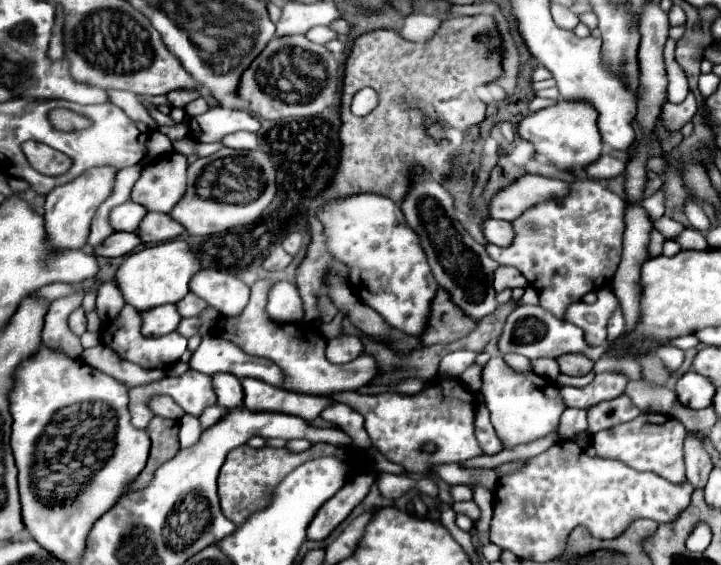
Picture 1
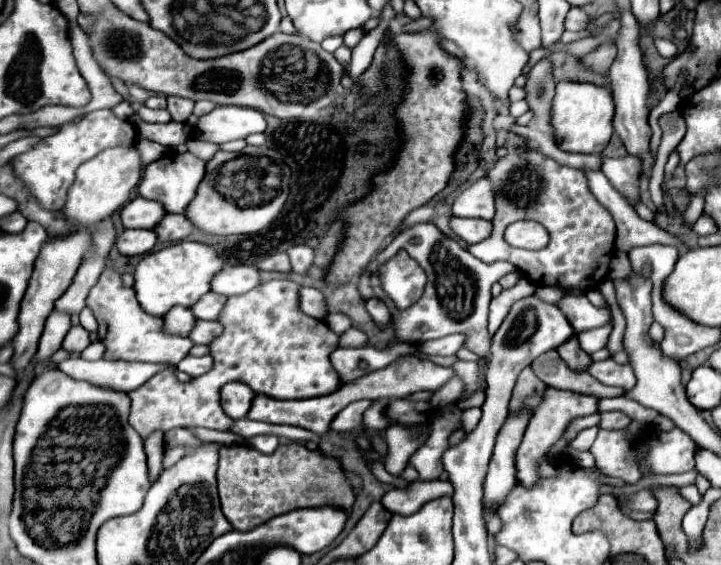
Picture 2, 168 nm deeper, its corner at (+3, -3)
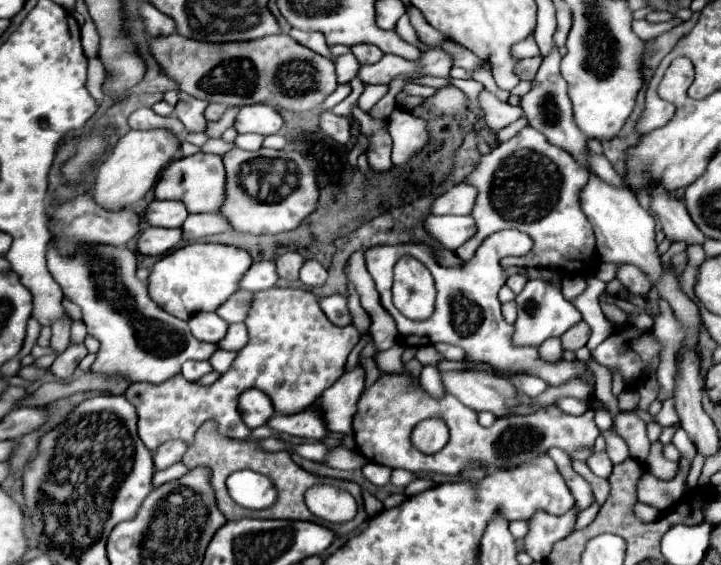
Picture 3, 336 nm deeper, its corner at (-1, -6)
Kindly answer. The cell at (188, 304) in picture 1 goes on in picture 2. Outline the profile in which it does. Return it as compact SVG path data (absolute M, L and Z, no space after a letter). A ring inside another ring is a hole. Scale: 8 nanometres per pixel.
M211 291L211 293L203 295L201 301L197 301L197 303L191 307L191 311L195 313L197 319L209 319L209 321L213 321L213 319L219 317L225 301L227 301L227 297L221 297L219 293L213 293L213 291Z

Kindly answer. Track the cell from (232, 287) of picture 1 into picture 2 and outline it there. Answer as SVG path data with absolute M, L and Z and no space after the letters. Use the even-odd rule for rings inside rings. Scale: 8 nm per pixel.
M229 265L215 275L211 281L211 291L221 295L241 295L261 283L259 269L255 265Z

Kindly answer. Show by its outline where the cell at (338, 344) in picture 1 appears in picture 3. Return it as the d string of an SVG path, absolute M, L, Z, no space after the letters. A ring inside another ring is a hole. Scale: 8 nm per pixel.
M355 366L353 370L343 372L339 380L319 396L317 404L325 408L325 422L329 424L329 434L353 436L351 416L355 412L355 404L363 388L365 388L365 368Z

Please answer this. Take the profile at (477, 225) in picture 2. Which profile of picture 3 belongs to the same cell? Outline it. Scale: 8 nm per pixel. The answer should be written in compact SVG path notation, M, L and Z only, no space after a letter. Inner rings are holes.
M429 216L423 226L447 250L457 250L477 232L475 220L471 216Z

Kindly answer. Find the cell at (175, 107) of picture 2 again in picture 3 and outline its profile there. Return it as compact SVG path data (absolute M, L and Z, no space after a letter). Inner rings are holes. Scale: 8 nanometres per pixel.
M179 92L179 102L175 106L175 116L185 124L187 132L203 132L205 130L205 110L207 102L197 100L185 92Z

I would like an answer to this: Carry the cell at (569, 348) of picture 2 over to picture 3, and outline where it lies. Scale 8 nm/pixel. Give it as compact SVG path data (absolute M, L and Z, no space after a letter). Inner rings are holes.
M581 320L581 324L575 324L573 328L569 328L569 332L565 332L565 336L561 336L561 344L563 344L563 350L571 350L571 352L577 352L579 348L583 348L589 340L589 326Z

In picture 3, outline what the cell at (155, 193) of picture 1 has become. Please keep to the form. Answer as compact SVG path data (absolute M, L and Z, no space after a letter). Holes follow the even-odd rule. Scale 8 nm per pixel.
M199 152L181 160L173 160L169 166L163 168L155 184L155 198L181 200L185 202L187 212L217 212L217 206L221 206L225 194L223 184L225 184L225 168L221 156Z

